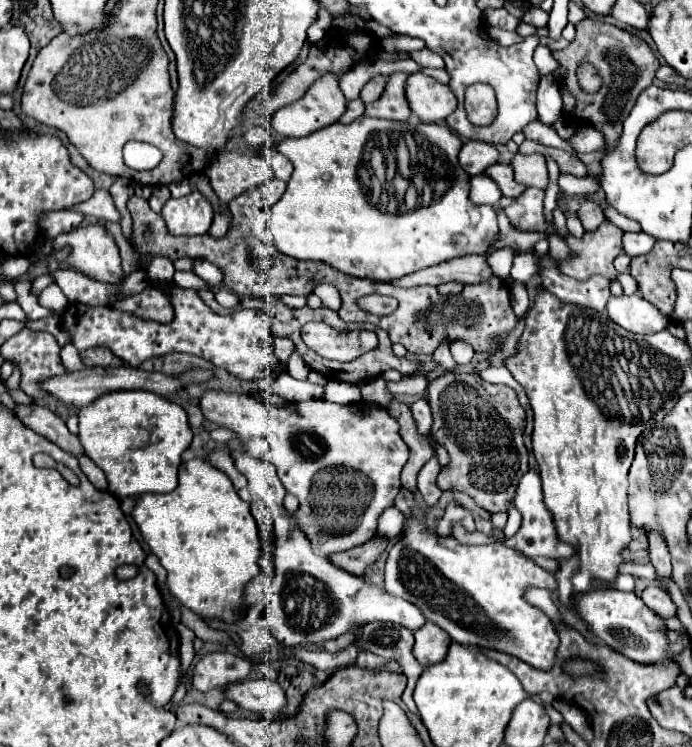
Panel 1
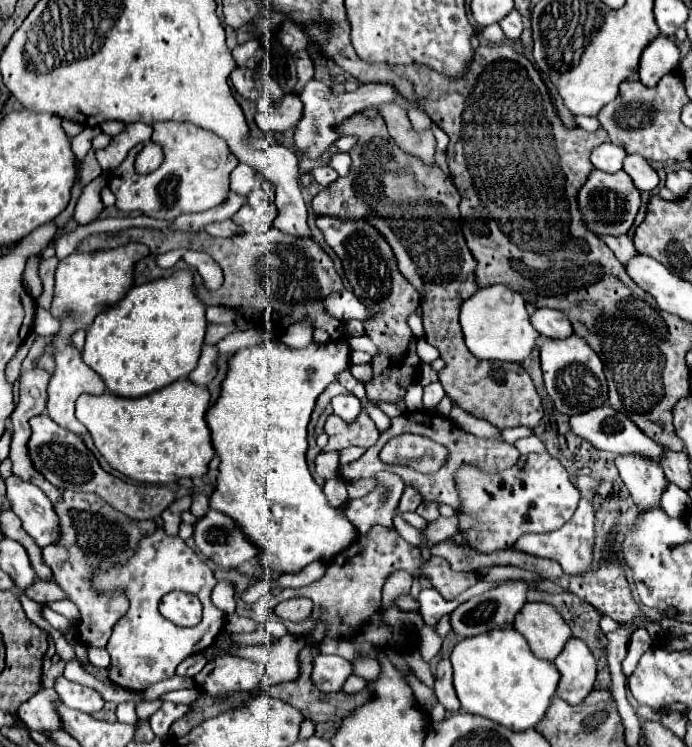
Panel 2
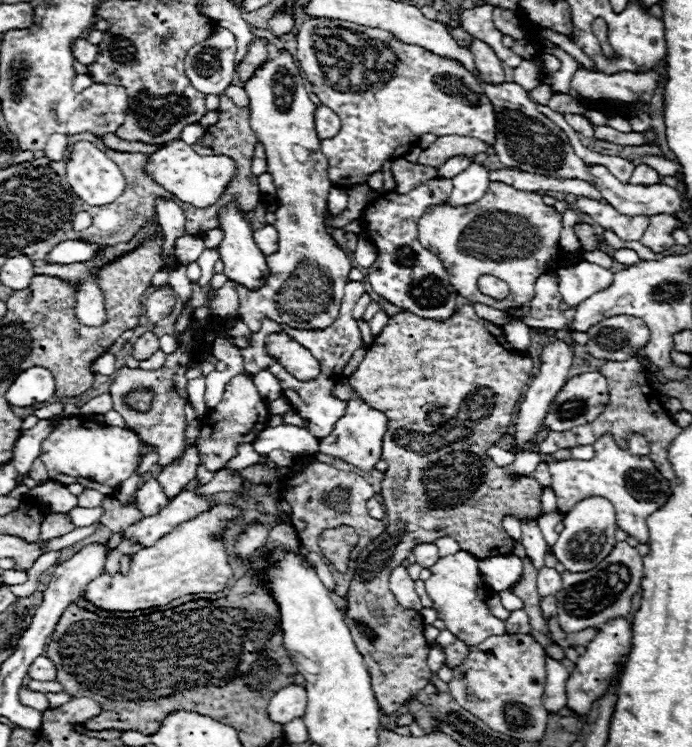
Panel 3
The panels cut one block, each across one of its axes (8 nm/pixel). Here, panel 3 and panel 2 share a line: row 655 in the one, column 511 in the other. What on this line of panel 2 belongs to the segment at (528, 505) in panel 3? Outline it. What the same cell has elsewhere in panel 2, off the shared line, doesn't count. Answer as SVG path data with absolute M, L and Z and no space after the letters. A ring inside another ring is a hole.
M378 108L352 114L342 120L336 130L342 136L354 136L358 140L350 150L352 166L348 178L338 180L338 200L326 200L326 188L322 188L312 200L314 212L344 222L364 220L392 246L398 270L420 292L426 340L438 348L440 358L446 362L438 378L446 396L456 406L498 428L534 428L544 416L544 410L528 372L516 362L474 358L464 344L458 312L462 302L470 298L478 286L474 282L474 258L460 230L460 192L440 166L426 166L420 158L398 148Z

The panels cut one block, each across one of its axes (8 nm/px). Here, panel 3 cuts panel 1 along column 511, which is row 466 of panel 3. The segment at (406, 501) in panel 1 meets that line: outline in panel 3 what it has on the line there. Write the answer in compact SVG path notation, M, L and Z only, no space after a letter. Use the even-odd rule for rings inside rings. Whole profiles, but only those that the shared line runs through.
M634 434L628 440L628 448L620 450L612 436L602 436L594 444L594 458L592 460L558 460L548 462L550 474L552 474L552 490L556 494L558 512L566 514L578 500L584 500L586 496L606 496L606 500L614 502L616 520L618 526L634 536L638 542L648 544L648 528L646 518L656 512L670 496L670 482L656 470L654 462L650 460L650 448L648 442Z

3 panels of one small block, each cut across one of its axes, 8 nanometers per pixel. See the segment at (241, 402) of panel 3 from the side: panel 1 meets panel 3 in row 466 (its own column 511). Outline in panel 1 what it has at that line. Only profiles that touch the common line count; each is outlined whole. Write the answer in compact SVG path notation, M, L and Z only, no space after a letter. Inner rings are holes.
M528 188L520 198L516 198L512 206L506 208L510 224L526 232L546 232L546 230L556 232L554 226L546 224L544 220L542 200L544 200L544 190Z

